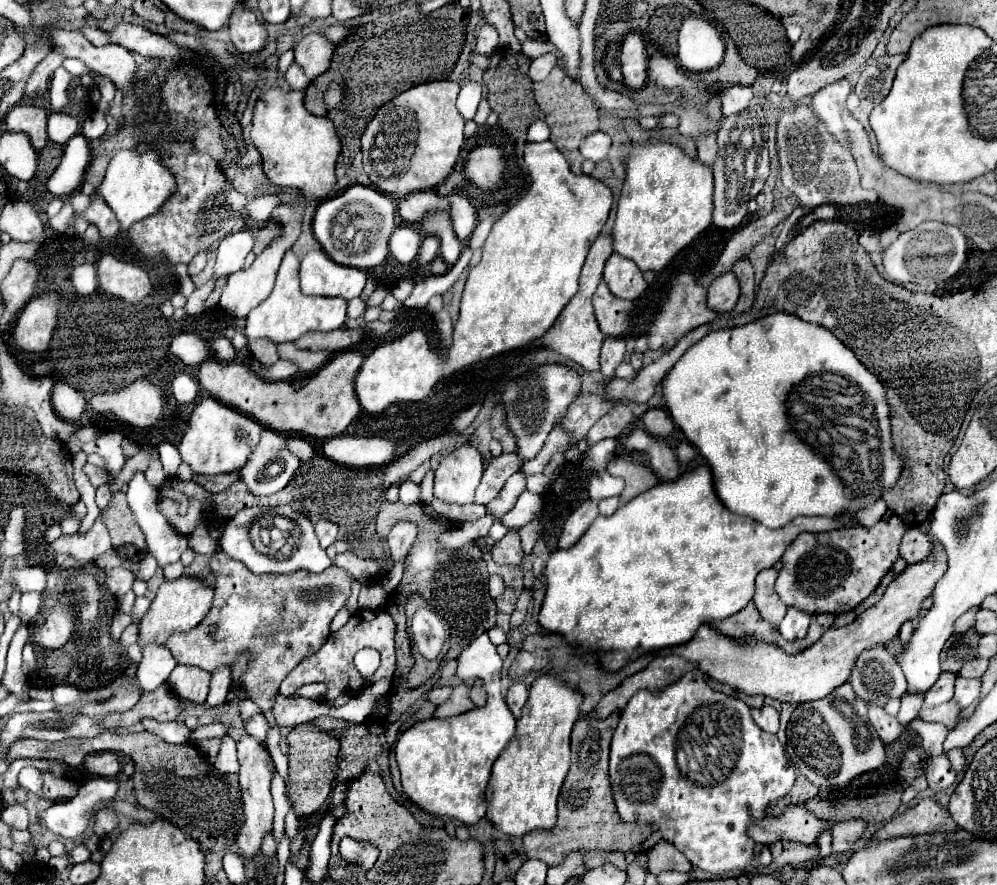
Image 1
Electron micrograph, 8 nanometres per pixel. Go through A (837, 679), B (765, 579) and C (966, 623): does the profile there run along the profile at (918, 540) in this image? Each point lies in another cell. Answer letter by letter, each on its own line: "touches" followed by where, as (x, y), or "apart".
A: touches (929, 541)
B: apart
C: apart

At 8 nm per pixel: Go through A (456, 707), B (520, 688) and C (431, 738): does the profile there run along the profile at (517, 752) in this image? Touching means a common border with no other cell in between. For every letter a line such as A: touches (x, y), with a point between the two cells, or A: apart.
A: apart
B: touches (525, 702)
C: touches (492, 767)

